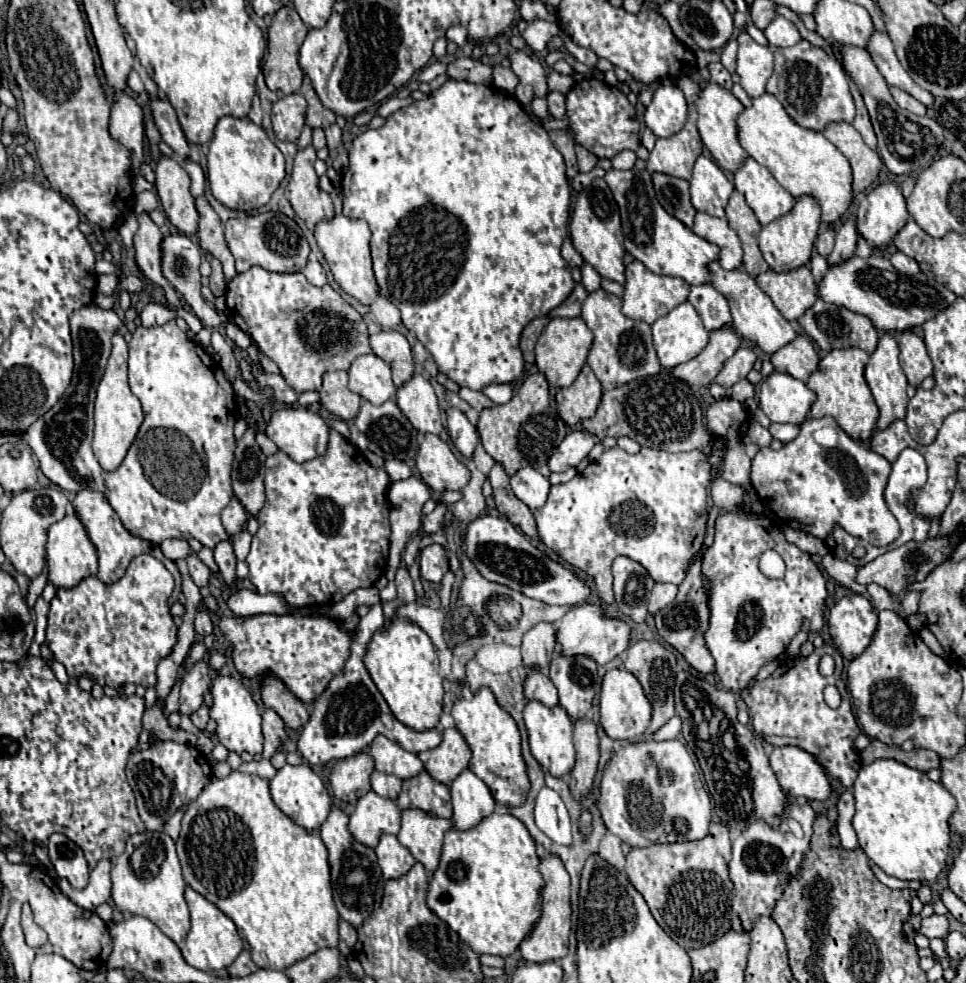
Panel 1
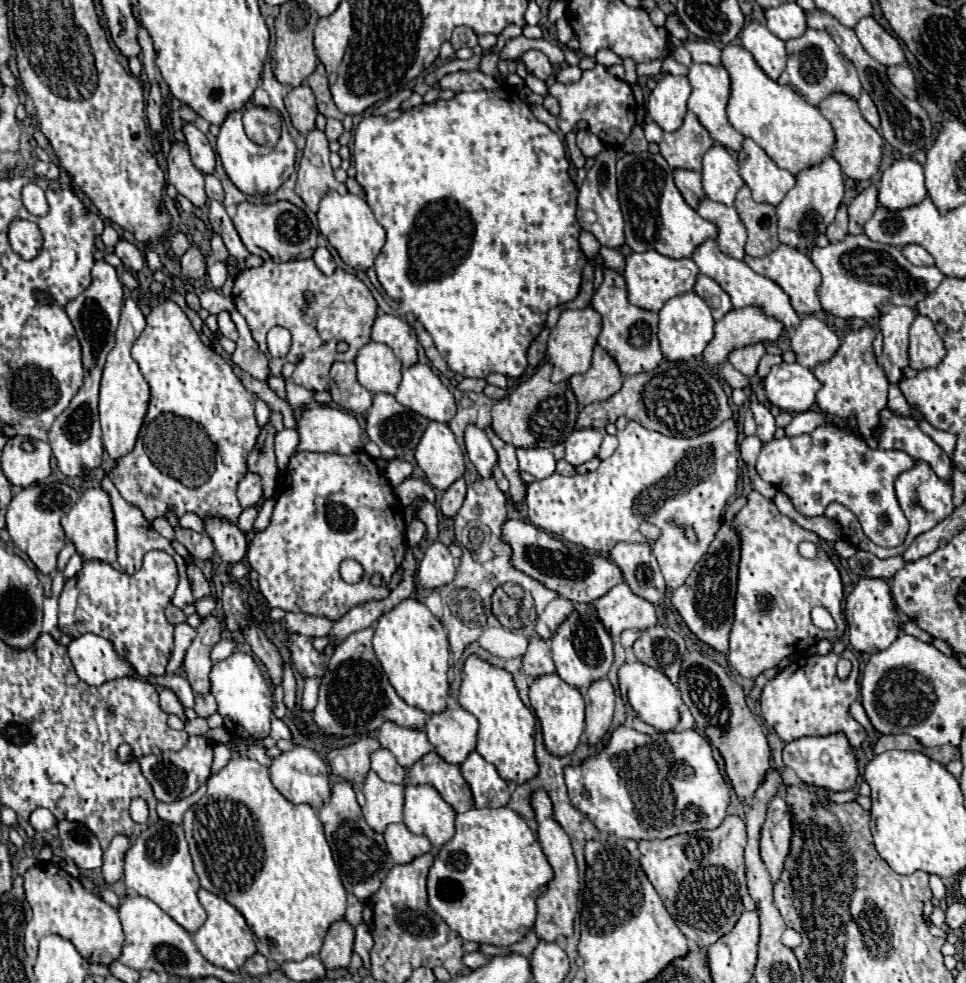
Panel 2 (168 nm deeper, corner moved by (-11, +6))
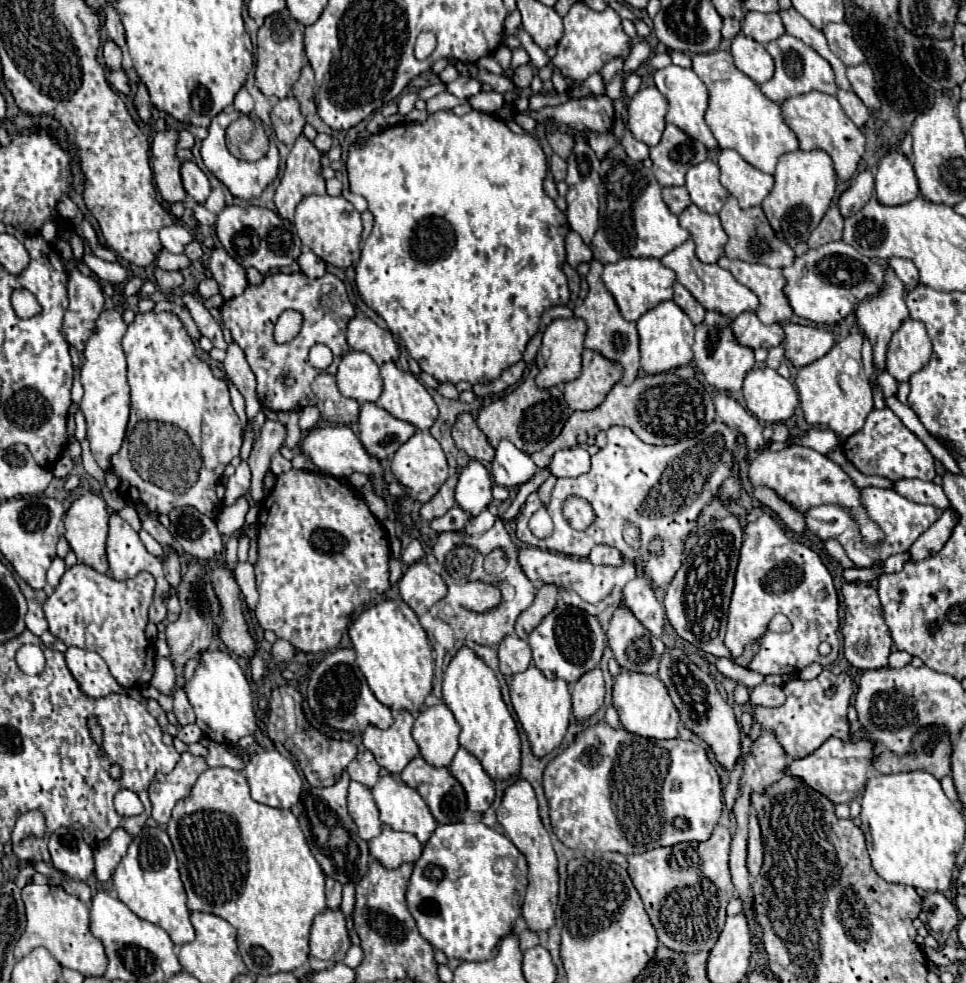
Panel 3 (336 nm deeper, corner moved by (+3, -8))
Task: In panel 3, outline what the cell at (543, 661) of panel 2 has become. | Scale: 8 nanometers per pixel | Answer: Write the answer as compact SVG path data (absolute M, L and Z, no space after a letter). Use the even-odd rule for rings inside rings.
M506 635L506 639L502 639L498 647L498 659L500 659L500 671L504 673L504 677L520 673L532 661L530 645L518 635Z

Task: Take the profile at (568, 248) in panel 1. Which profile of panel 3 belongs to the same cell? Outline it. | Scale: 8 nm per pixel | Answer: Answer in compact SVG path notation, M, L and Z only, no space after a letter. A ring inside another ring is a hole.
M570 231L566 235L566 261L574 269L578 267L578 263L590 263L592 261L592 249L574 231Z

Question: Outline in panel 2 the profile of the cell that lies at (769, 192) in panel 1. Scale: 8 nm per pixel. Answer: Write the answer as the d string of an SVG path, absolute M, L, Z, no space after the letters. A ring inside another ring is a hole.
M744 139L742 151L738 153L740 177L752 189L752 197L758 203L778 205L788 189L796 185L796 177L780 169L752 139Z

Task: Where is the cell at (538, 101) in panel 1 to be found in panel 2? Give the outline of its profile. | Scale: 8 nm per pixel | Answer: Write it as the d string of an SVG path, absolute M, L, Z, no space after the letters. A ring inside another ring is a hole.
M528 75L528 77L526 77L526 85L528 85L528 89L530 89L532 93L538 93L538 95L542 95L542 97L548 95L548 85L546 85L544 81L540 81L538 77L534 77L534 75Z

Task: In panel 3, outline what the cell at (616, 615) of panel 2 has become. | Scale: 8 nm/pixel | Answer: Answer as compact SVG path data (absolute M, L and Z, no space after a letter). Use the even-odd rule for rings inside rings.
M638 575L624 587L622 599L630 607L630 611L648 627L656 637L664 635L664 607L654 595L654 587L646 575Z

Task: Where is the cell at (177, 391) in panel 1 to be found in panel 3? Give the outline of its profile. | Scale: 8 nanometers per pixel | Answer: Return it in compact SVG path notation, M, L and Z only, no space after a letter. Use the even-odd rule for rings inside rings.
M162 311L162 313L136 313L136 319L128 325L128 331L122 339L122 351L126 355L126 361L128 361L128 383L130 383L130 395L132 395L132 407L130 407L130 421L128 421L128 429L126 429L126 439L122 443L122 449L112 457L112 471L118 475L120 479L120 487L118 487L118 493L128 501L128 503L134 503L134 501L144 501L148 505L148 509L156 511L156 513L170 513L174 507L182 507L182 505L190 505L190 507L196 507L200 513L208 515L210 519L216 519L218 513L220 513L220 499L216 497L216 485L226 469L226 465L240 455L240 447L242 447L242 437L240 437L240 431L242 431L242 425L240 425L240 419L238 415L234 413L232 409L232 403L230 403L230 395L228 395L228 385L224 379L216 377L212 373L212 369L200 361L196 357L196 347L194 347L194 341L190 339L190 335L186 333L184 329L184 323L174 315L174 313L168 313L168 311Z

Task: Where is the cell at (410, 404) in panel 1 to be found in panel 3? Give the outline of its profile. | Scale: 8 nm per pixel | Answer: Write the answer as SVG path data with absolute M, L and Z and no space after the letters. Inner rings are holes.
M392 361L384 363L380 371L384 379L384 391L376 405L418 429L430 429L438 417L438 407L426 387L412 373L398 369Z

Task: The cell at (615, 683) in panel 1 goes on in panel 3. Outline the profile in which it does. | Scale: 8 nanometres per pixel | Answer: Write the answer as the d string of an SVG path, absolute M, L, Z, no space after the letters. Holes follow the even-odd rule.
M622 671L616 677L614 693L612 693L614 705L620 713L620 723L626 731L642 737L652 739L674 739L678 737L678 709L672 703L672 697L666 691L666 685L656 675L644 675L636 671Z

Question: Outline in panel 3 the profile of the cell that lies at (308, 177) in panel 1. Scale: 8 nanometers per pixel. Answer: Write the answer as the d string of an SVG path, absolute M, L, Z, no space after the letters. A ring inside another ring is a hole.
M304 135L292 145L286 169L282 173L280 185L274 195L276 209L280 217L294 219L294 209L306 195L326 195L326 181L322 177L320 151Z

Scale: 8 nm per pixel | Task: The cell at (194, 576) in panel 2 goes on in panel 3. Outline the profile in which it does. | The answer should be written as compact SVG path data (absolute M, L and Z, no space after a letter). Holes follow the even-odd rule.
M168 549L168 553L166 553L164 575L172 587L178 587L178 583L180 583L180 555L174 549Z

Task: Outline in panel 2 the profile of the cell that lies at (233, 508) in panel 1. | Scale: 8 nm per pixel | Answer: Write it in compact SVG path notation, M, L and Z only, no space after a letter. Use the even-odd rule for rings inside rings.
M246 473L246 477L238 483L238 501L242 509L258 505L262 499L262 483L260 477L254 473Z

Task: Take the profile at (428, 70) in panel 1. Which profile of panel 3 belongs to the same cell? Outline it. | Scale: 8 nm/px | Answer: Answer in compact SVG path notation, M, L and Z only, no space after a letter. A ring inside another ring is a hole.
M520 65L520 67L514 71L514 83L516 83L518 89L526 89L526 87L530 85L532 77L534 77L532 65Z

